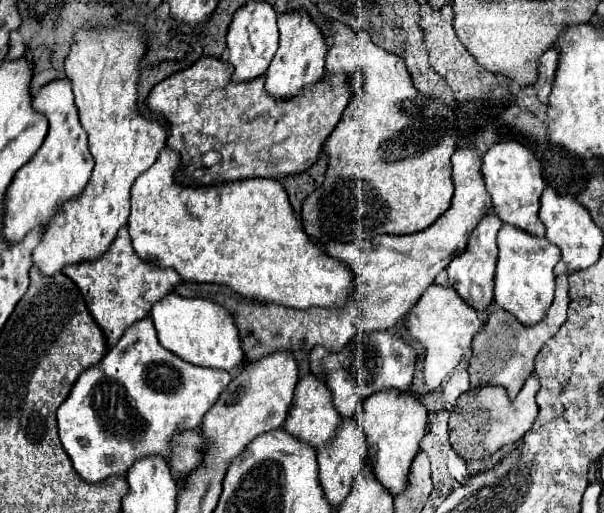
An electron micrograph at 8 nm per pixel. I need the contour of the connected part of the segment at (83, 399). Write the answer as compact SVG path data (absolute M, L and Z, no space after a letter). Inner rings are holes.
M150 317L136 321L126 329L122 339L106 351L102 361L86 369L74 383L66 401L58 407L60 441L78 471L88 483L100 483L110 475L126 475L130 465L148 455L170 457L170 435L180 429L194 429L202 423L204 413L218 401L220 393L230 383L230 373L220 369L198 367L182 361L178 355L164 349L156 339L156 329Z

